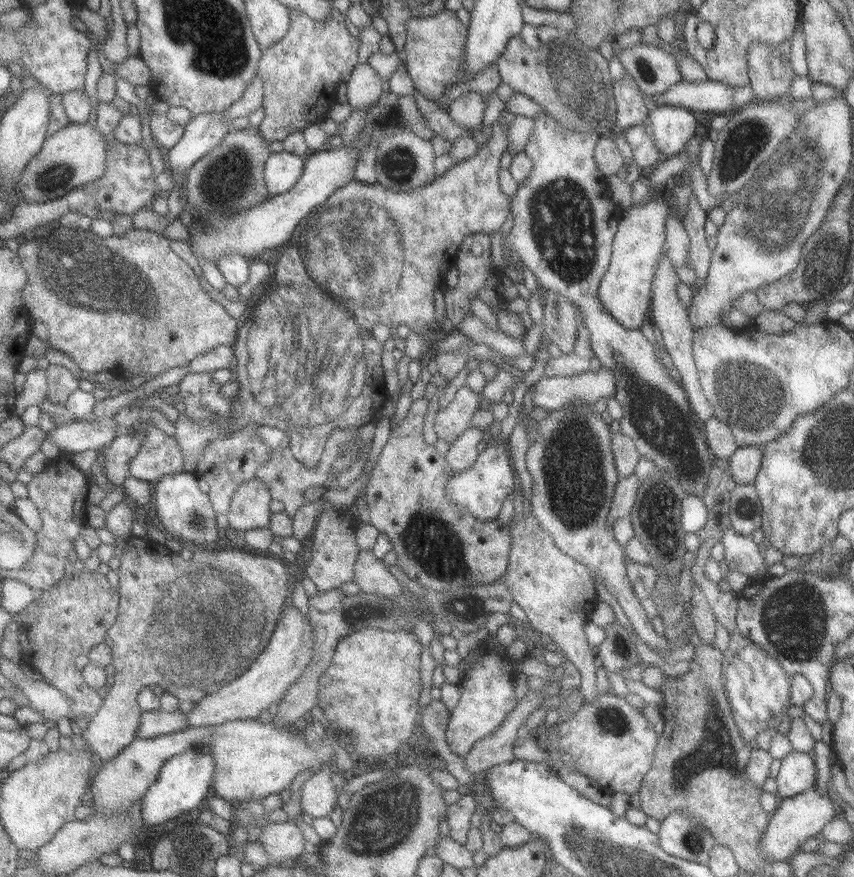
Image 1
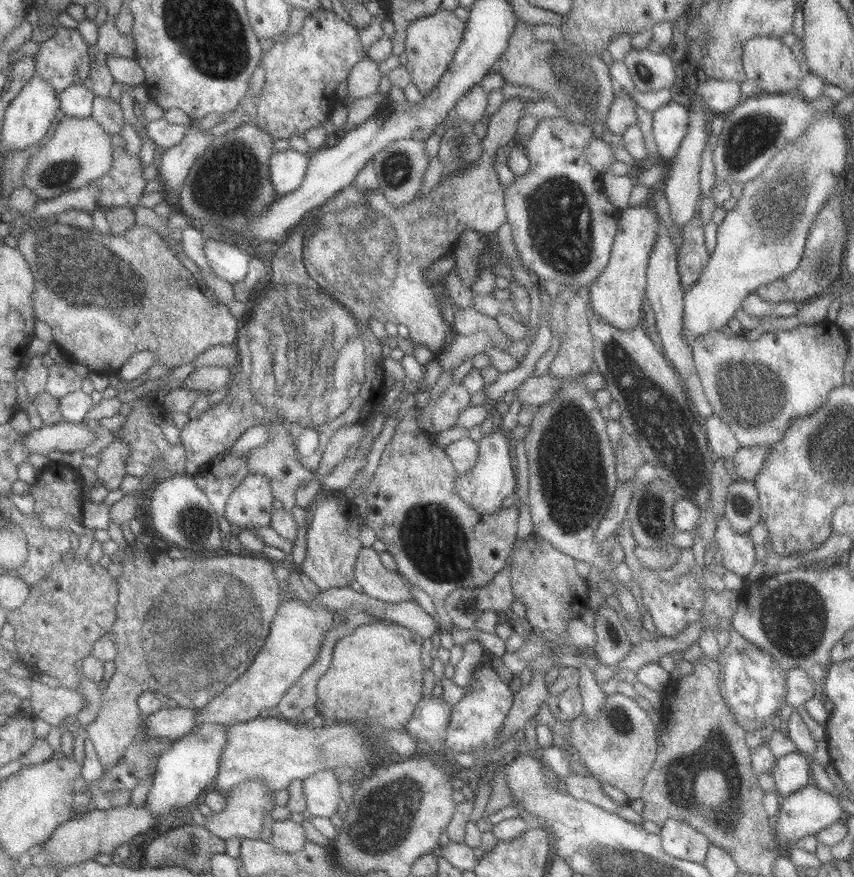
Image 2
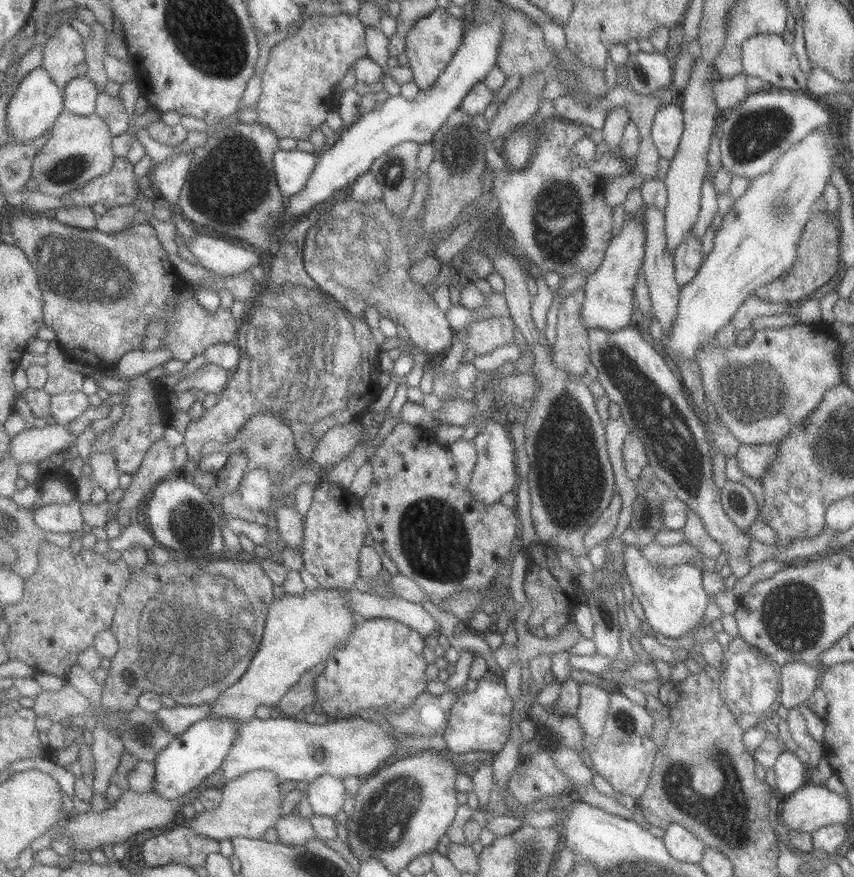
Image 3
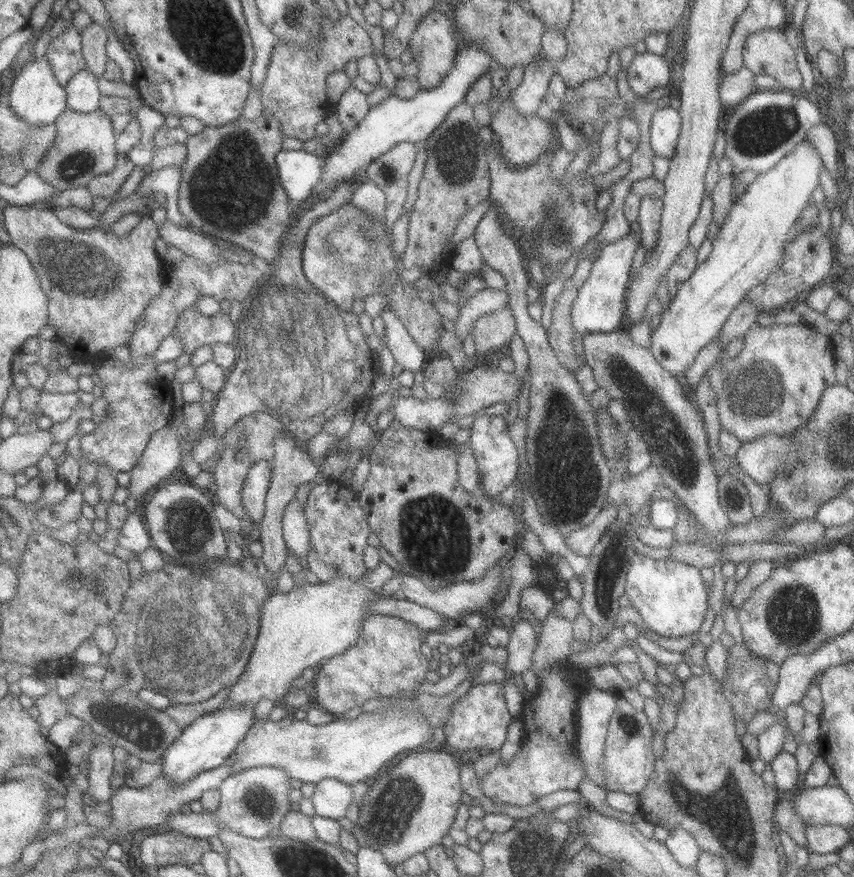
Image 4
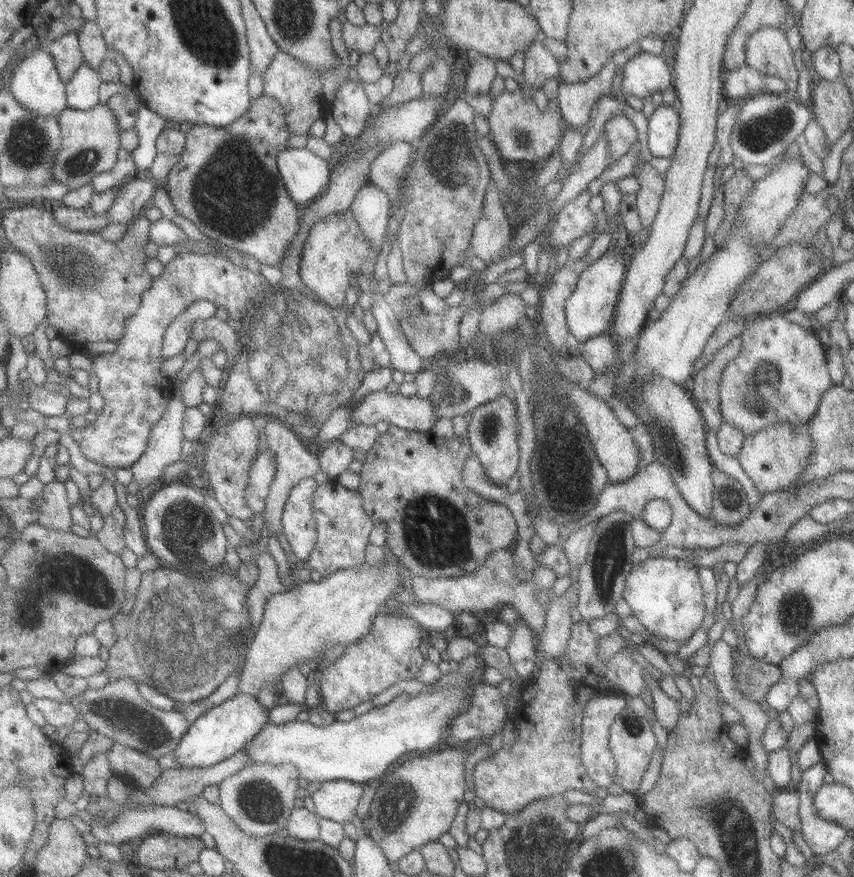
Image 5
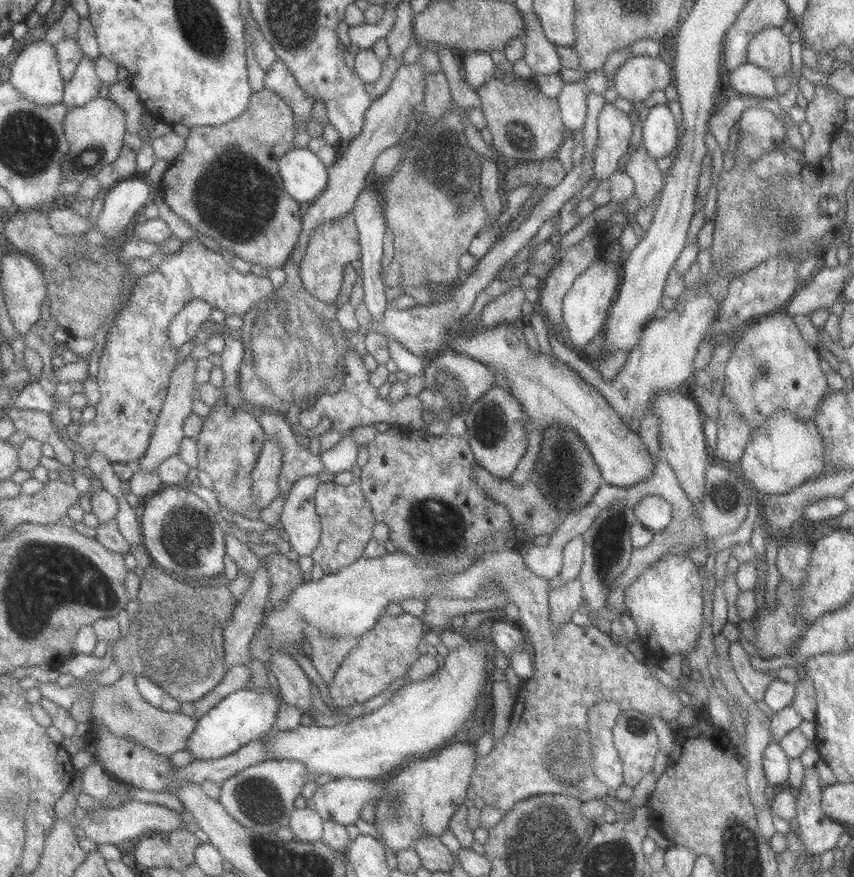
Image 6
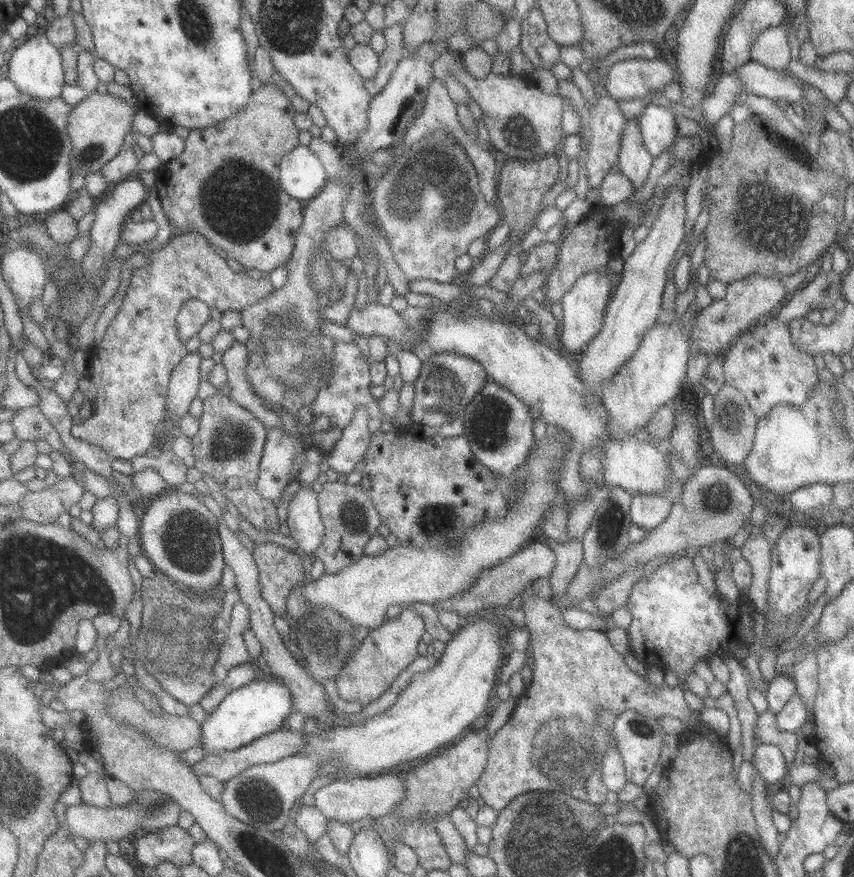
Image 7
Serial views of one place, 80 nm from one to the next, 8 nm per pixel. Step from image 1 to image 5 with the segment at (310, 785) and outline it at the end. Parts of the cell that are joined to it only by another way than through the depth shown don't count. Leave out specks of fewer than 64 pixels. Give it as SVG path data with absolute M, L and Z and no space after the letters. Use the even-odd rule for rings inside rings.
M337 780L321 784L310 799L317 816L345 824L355 816L364 785Z

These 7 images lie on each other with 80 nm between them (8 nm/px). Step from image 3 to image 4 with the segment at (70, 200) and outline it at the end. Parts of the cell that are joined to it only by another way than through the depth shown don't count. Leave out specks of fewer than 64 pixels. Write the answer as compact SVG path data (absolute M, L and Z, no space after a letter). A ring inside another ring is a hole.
M121 153L118 155L118 164L111 172L95 177L90 182L89 192L101 198L116 198L117 192L121 190L121 186L125 184L125 180L129 178L133 170L135 165L129 160L127 153Z

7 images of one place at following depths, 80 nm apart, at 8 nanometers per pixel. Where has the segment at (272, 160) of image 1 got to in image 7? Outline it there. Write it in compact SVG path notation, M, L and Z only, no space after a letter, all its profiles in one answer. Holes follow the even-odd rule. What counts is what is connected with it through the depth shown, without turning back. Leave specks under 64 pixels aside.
M305 145L287 153L280 164L283 190L295 200L313 200L329 181L321 159Z

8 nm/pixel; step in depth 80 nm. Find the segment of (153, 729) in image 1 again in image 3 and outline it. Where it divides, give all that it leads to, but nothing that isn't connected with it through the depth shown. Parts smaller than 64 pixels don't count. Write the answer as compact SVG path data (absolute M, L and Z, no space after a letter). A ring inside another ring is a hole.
M204 704L203 706L183 706L163 707L157 712L157 717L161 721L161 725L175 737L183 735L193 724L199 720L207 719L211 714L212 704Z

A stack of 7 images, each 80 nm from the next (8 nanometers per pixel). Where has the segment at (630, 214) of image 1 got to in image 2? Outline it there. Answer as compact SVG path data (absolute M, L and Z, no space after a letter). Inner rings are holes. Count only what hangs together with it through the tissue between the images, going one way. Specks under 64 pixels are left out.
M651 204L639 207L627 207L620 210L617 233L606 269L599 274L589 286L590 314L599 322L605 322L618 330L630 330L642 325L644 312L641 310L641 299L645 293L645 268L647 259L655 247L657 239L658 216Z

